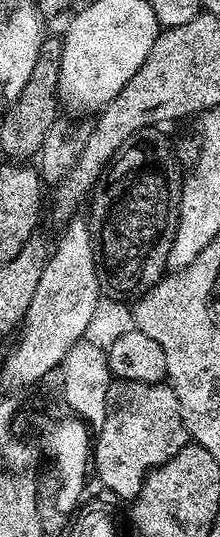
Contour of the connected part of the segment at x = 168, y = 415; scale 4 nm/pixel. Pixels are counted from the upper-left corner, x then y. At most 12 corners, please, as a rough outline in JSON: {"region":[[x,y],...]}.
{"region":[[112,381],[93,446],[102,489],[133,500],[188,445],[166,381]]}

